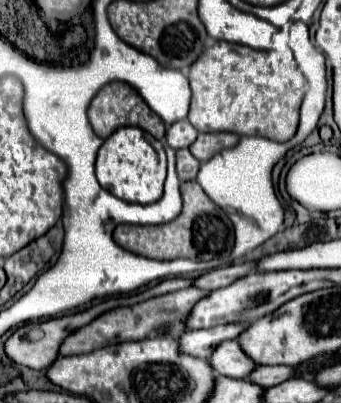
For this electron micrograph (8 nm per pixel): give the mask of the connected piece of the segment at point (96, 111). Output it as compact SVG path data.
M112 82L112 84L106 84L96 96L94 100L90 102L90 108L88 108L88 118L90 118L90 124L96 132L96 136L100 136L102 140L108 138L114 130L122 128L122 126L136 126L148 134L152 134L154 138L162 140L164 134L166 134L166 124L162 122L160 116L156 116L148 104L140 98L140 94L130 88L128 84L124 82Z

